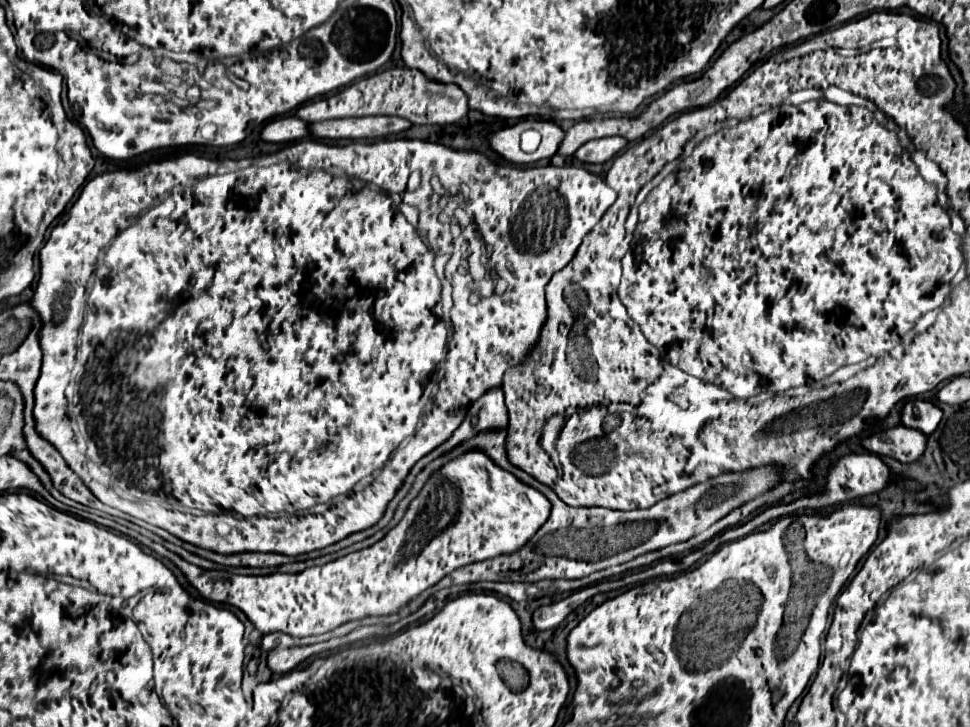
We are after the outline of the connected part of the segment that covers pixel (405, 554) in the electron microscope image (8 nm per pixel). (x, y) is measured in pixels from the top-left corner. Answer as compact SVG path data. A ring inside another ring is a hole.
M478 448L446 462L430 476L420 494L410 502L404 518L380 542L366 550L336 558L324 566L306 568L298 574L276 572L242 576L226 570L202 570L166 550L162 544L156 544L112 520L94 514L86 514L86 518L100 526L118 530L156 554L170 558L206 600L240 608L262 634L284 632L302 638L332 632L350 620L394 614L452 570L494 556L514 554L526 546L550 518L552 504L546 498L540 500L542 492L536 492L536 488L524 484L514 474L504 468L494 470L492 466L496 468L498 464Z

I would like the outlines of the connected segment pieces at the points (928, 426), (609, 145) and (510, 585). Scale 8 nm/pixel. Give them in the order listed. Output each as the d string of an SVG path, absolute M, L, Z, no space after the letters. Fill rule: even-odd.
M908 400L902 412L902 424L910 426L910 428L918 428L926 434L934 432L942 420L942 410L938 406L934 406L932 402L926 400ZM914 410L918 410L918 416L914 414Z
M606 136L606 138L596 138L590 140L586 144L582 144L576 150L576 158L582 162L592 162L592 164L602 164L606 160L610 160L612 156L616 156L624 146L628 144L626 138L622 136Z
M498 582L500 586L500 596L504 598L510 598L514 602L522 602L526 600L526 584L518 584L518 582Z

